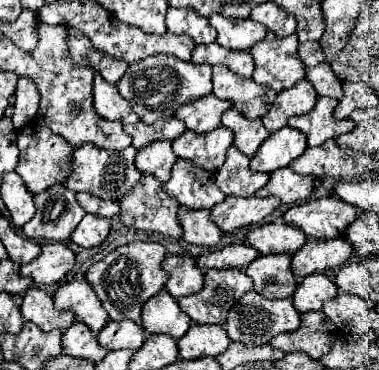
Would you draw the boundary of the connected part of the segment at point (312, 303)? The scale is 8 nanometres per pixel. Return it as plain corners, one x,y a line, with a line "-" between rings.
315,273
299,283
293,295
293,303
299,313
319,311
327,299
335,299
335,297
337,297
337,285
327,275

